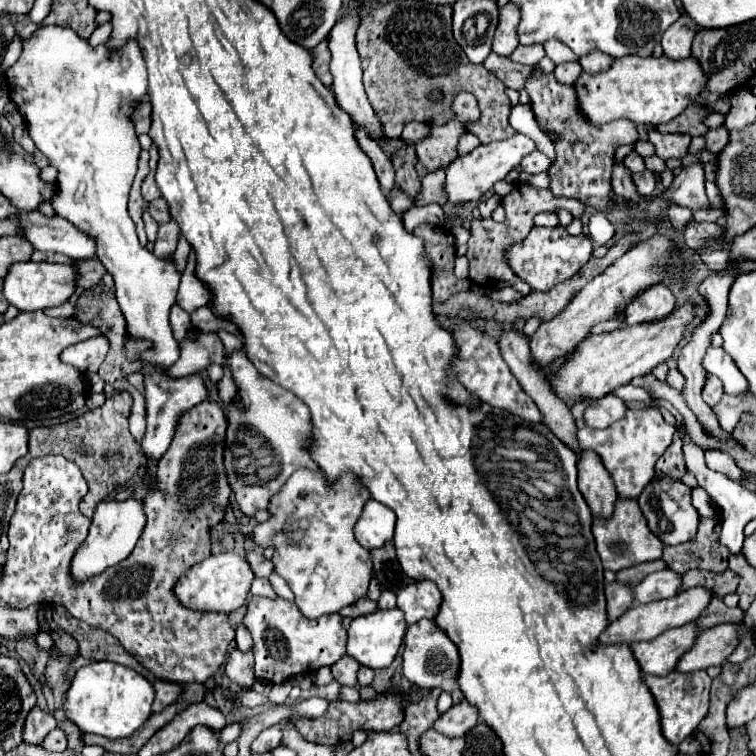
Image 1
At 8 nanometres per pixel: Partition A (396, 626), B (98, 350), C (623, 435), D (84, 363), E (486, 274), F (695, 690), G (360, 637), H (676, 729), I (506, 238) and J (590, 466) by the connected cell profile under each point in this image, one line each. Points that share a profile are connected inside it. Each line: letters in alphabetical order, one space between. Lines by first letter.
A G
B D
C
E I
F H
J

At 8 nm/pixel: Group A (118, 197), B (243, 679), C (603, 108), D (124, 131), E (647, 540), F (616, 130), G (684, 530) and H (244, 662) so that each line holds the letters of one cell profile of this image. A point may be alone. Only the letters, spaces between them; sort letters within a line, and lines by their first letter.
A D
B H
C
E
F
G

